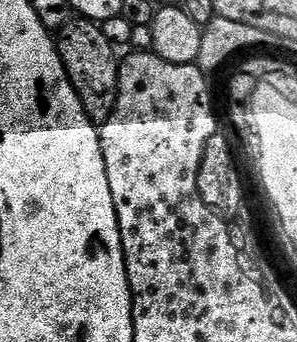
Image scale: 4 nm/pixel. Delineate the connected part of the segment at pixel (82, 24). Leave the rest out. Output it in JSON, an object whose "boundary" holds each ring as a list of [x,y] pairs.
{"boundary":[[[78,18],[61,29],[60,39],[57,41],[62,65],[66,68],[76,94],[82,99],[88,118],[96,126],[110,121],[118,101],[120,56],[114,53],[114,44],[106,37],[106,32],[102,28],[105,27],[101,23]]]}

